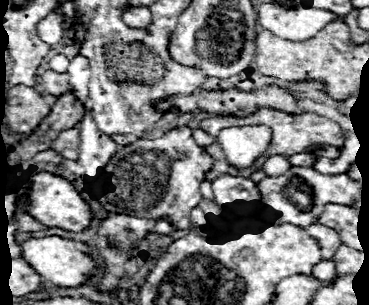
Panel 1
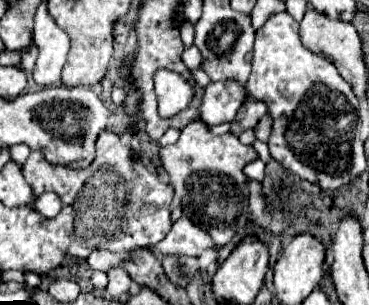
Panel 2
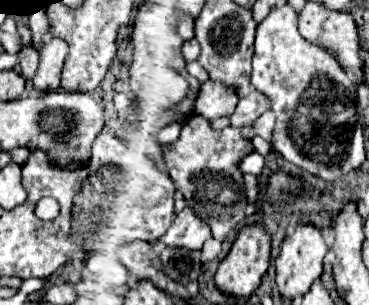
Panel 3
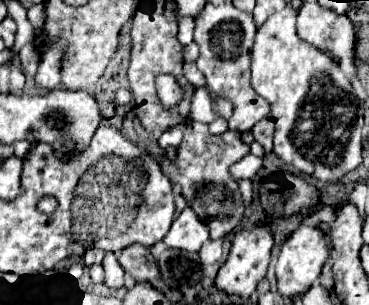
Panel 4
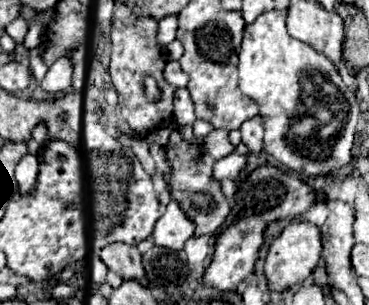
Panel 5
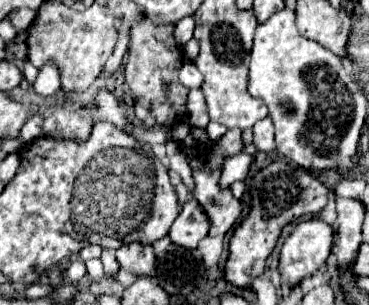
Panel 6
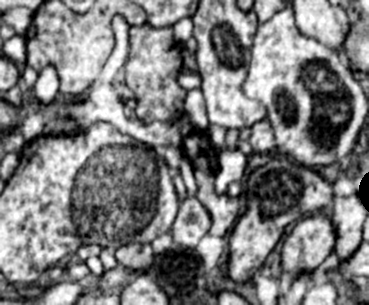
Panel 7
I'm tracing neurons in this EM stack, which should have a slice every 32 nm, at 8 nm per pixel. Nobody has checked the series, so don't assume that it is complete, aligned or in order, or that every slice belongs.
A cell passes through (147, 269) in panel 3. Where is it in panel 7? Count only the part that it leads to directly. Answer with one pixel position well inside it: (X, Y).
(136, 257)

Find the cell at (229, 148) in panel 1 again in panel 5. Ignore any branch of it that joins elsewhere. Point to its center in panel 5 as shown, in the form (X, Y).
(151, 85)

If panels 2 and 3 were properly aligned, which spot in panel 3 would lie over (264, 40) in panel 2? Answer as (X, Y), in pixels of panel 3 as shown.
(265, 35)

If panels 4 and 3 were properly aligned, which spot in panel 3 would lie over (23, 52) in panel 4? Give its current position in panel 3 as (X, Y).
(22, 57)

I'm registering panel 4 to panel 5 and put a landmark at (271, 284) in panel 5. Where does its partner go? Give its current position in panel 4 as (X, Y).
(283, 284)

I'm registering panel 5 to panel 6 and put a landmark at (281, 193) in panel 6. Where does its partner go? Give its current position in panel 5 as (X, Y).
(269, 193)

